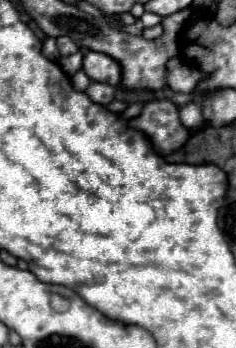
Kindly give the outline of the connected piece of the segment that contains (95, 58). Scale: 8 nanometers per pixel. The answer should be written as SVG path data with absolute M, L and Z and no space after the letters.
M87 50L83 56L83 70L95 82L105 82L111 86L117 86L121 82L119 64L111 56L101 54L101 52Z

